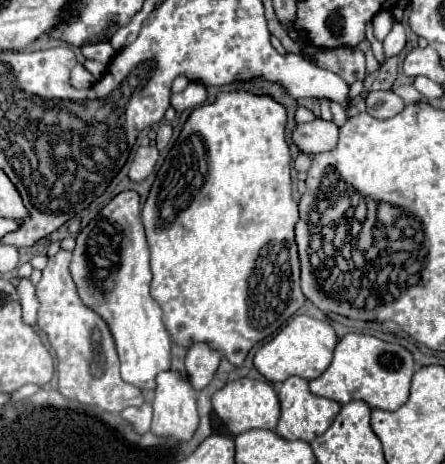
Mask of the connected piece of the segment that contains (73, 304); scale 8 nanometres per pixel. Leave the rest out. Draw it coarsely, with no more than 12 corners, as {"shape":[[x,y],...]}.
{"shape":[[71,251],[35,287],[59,393],[109,413],[141,407],[109,327],[69,279]]}

